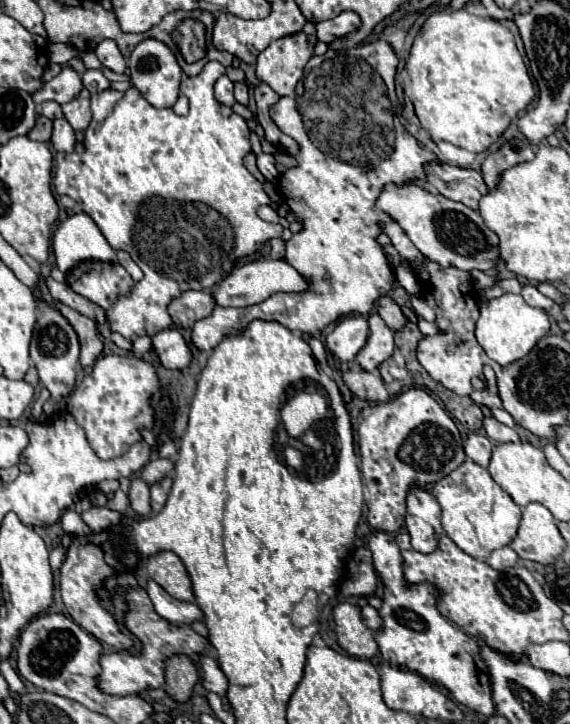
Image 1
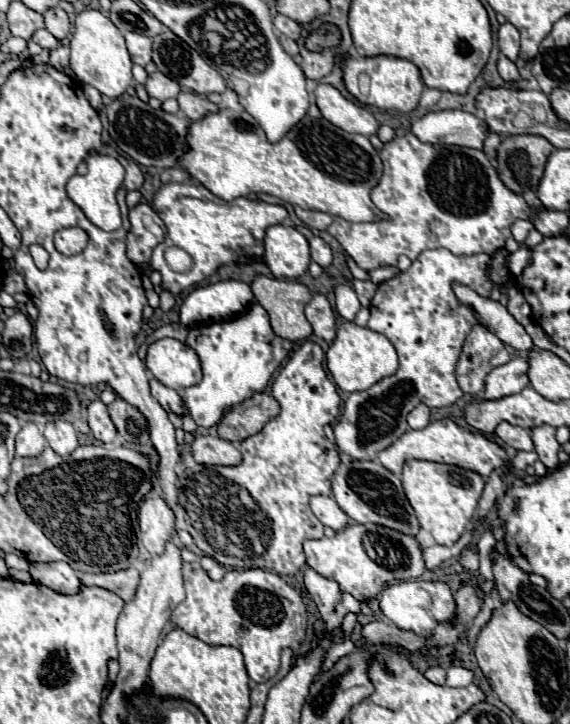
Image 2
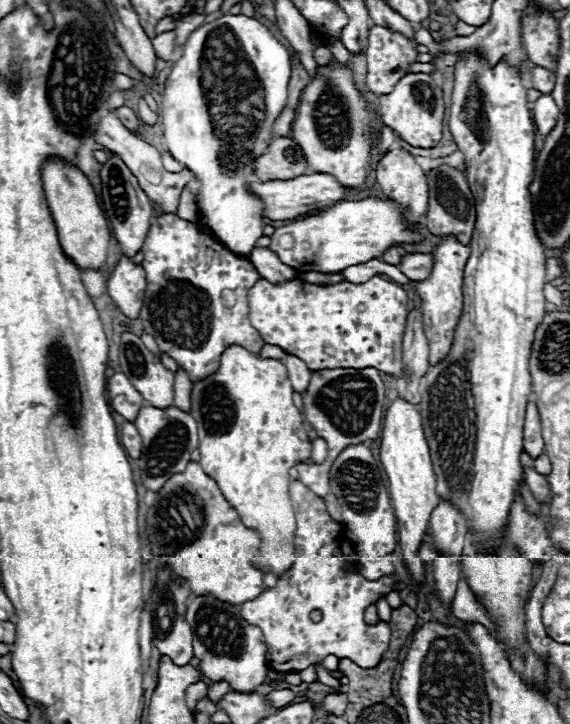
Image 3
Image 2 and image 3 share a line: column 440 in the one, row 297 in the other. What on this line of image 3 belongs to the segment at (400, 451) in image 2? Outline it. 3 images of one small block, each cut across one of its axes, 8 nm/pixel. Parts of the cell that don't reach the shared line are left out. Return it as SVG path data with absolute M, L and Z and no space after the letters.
M448 236L434 246L432 256L434 256L432 272L426 280L416 282L416 290L422 300L420 310L422 310L424 332L430 344L430 364L438 364L450 352L454 330L462 316L462 280L464 280L464 266L470 258L470 248L458 242L456 236Z

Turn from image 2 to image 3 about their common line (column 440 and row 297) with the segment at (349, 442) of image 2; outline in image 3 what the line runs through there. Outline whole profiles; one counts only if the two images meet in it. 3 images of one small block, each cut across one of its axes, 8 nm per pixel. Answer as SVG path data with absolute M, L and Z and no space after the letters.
M372 276L368 282L352 284L342 282L336 286L314 286L302 280L292 280L286 284L270 284L260 278L248 290L250 302L250 322L260 332L260 336L284 352L298 356L306 362L310 370L326 368L376 368L380 372L392 374L394 378L402 372L402 334L406 326L406 292L394 282L380 276Z

